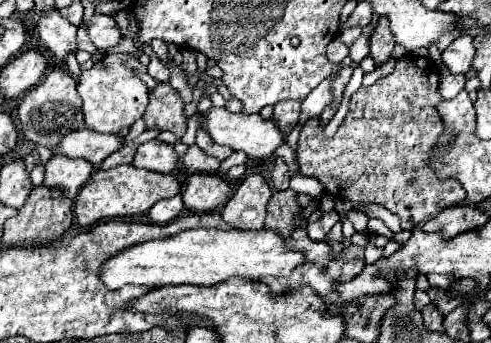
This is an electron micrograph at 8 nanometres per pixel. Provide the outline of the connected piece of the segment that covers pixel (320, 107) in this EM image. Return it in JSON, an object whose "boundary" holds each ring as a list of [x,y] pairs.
{"boundary":[[[325,78],[325,80],[323,80],[315,90],[311,90],[311,94],[303,100],[299,126],[303,126],[309,118],[319,116],[319,114],[325,110],[325,106],[331,102],[331,90],[329,90],[331,82],[333,82],[333,78]]]}

